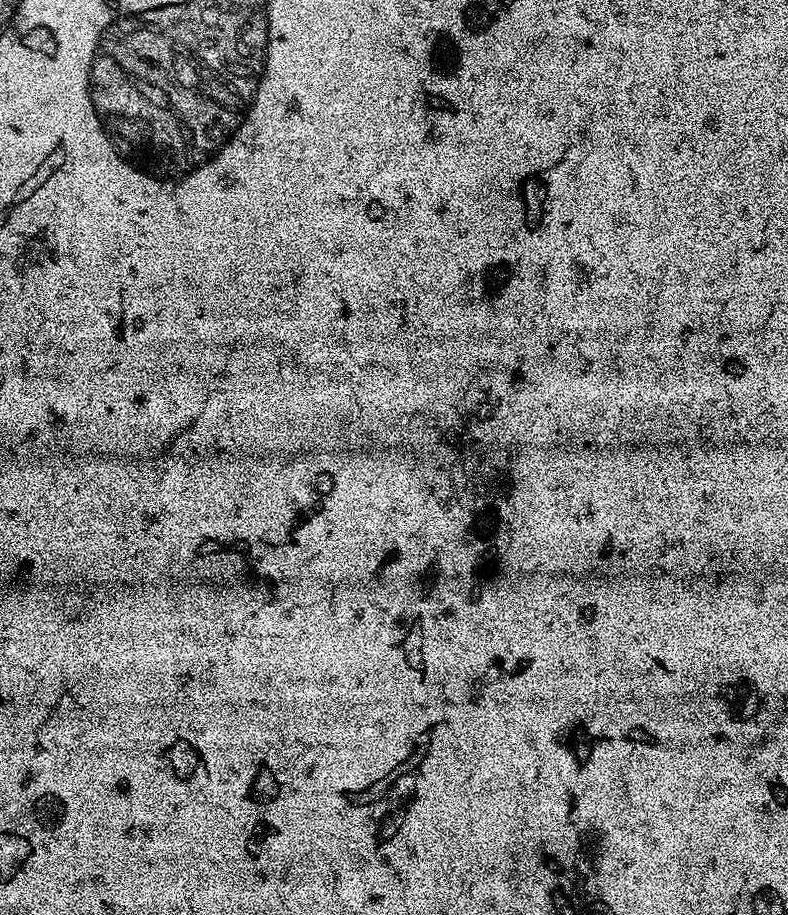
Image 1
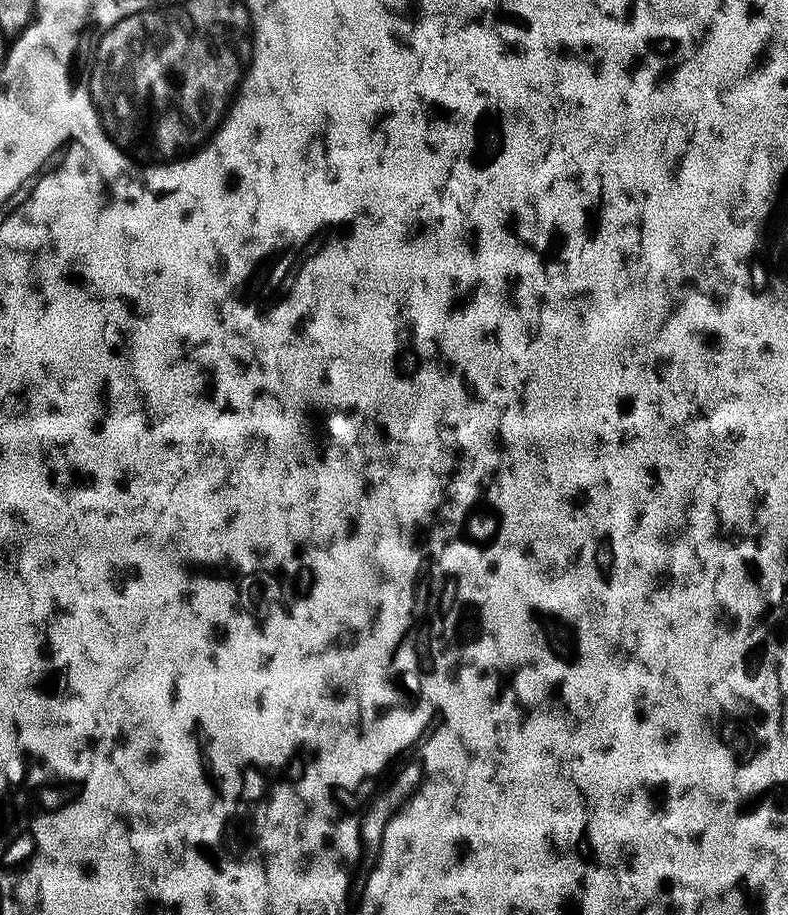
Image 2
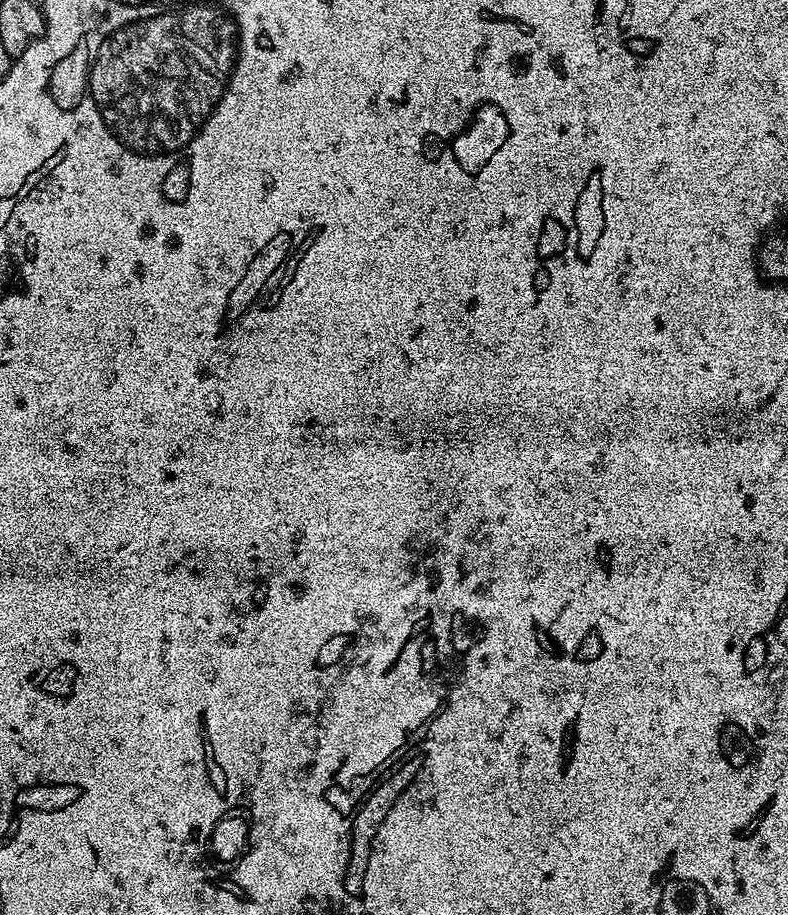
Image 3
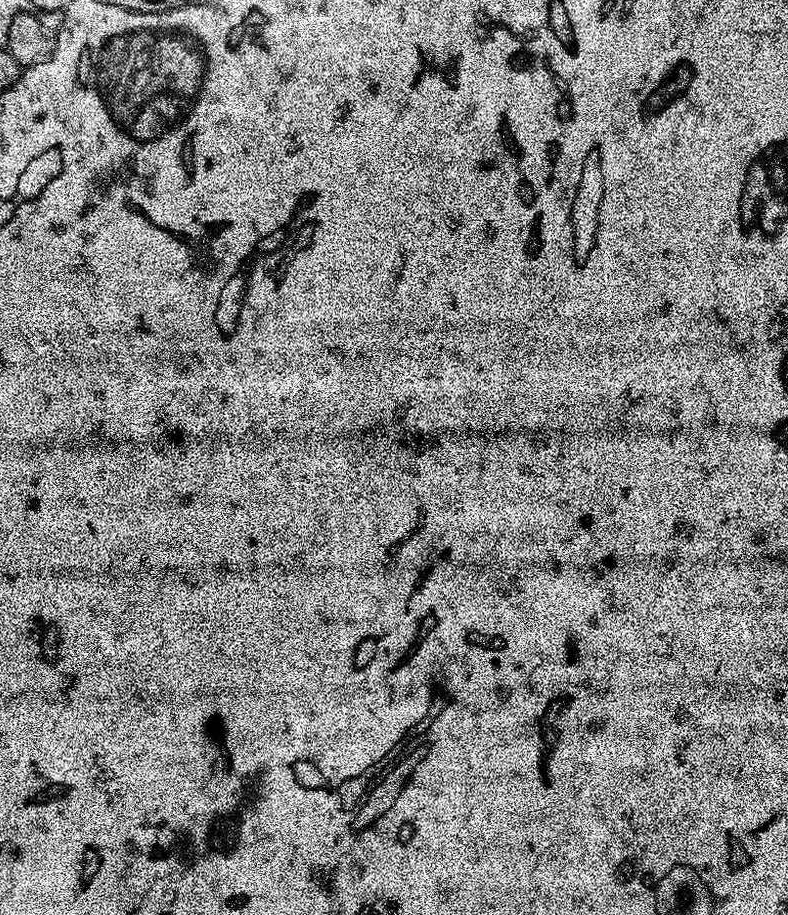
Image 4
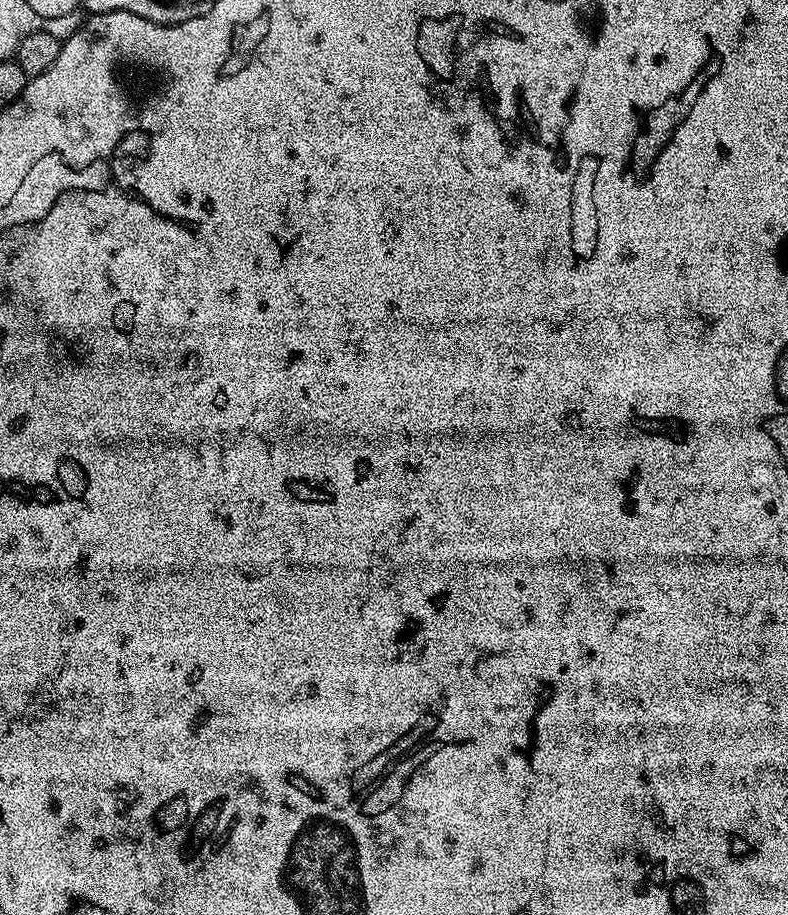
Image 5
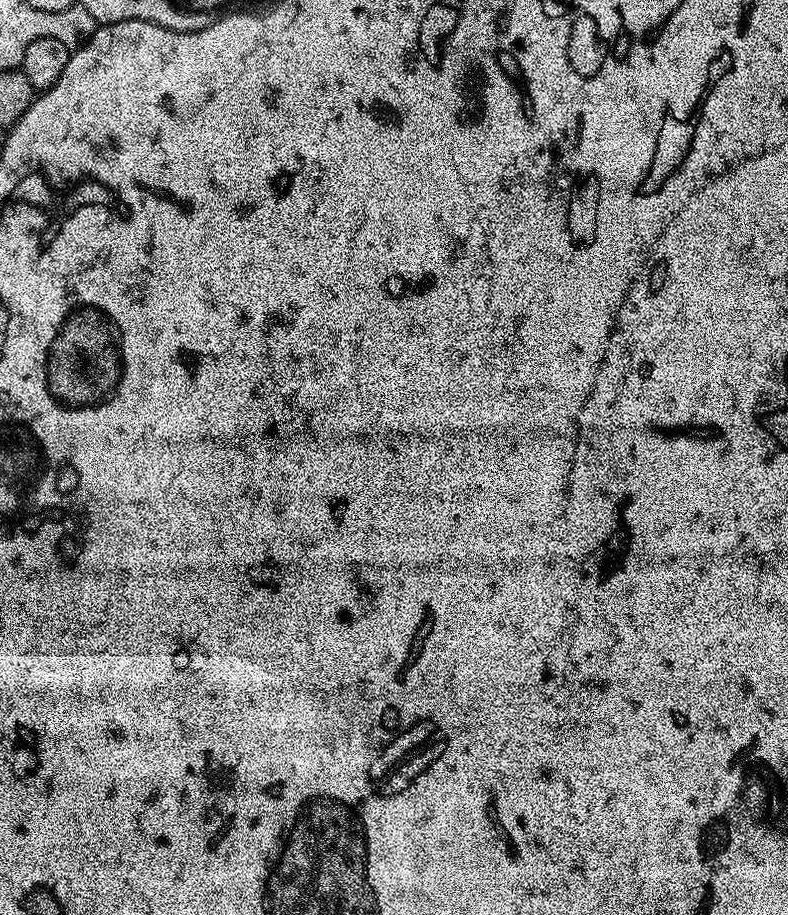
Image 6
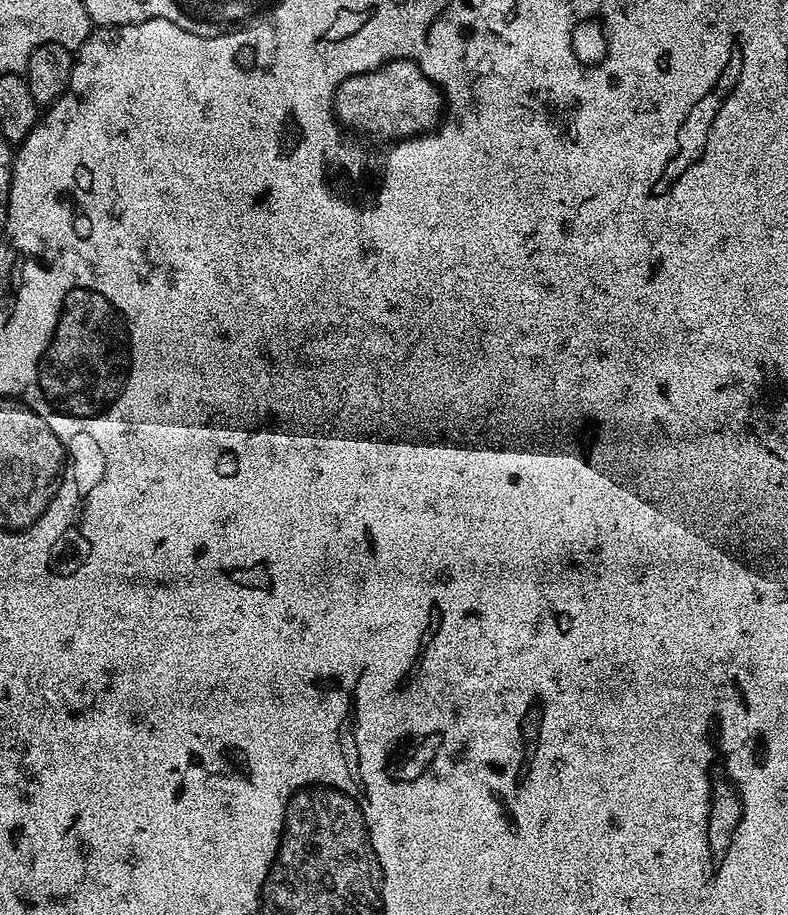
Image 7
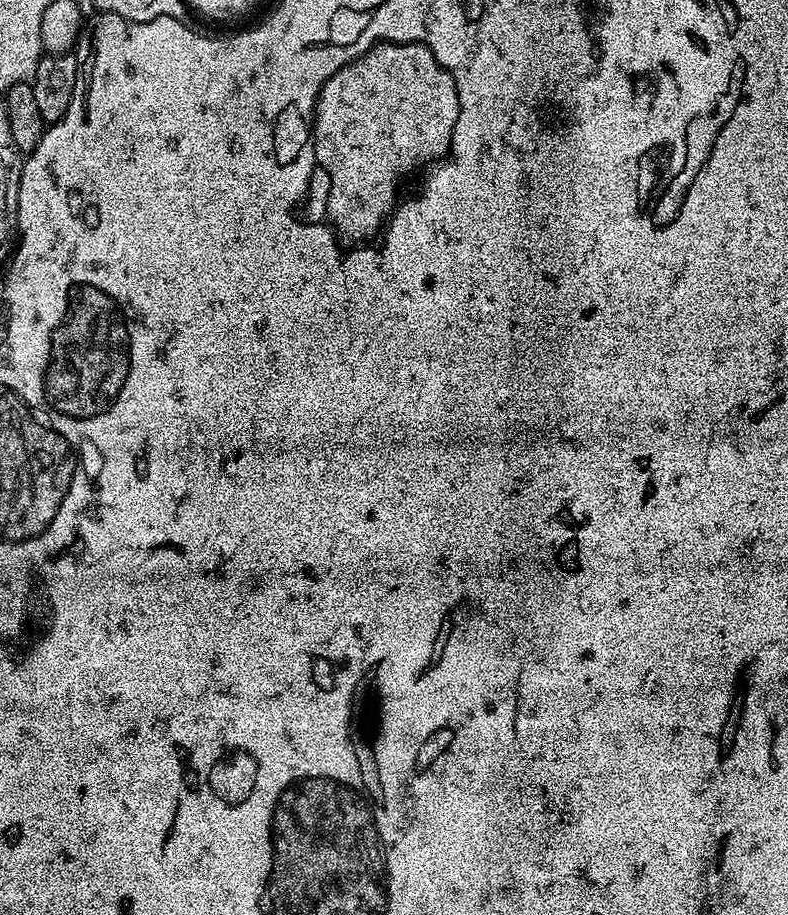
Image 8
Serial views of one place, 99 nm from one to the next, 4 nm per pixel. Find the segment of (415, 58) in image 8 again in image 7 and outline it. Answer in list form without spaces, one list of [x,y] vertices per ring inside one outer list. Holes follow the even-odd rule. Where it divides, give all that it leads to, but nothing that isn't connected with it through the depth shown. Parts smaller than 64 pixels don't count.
[[[393,58],[373,72],[359,72],[358,75],[343,80],[336,92],[334,111],[337,121],[345,129],[364,128],[364,132],[376,132],[376,136],[404,136],[404,132],[428,128],[428,124],[436,120],[436,108],[440,108],[440,100],[436,100],[436,95],[439,93],[441,89],[426,78],[426,74],[422,74],[414,61]]]

